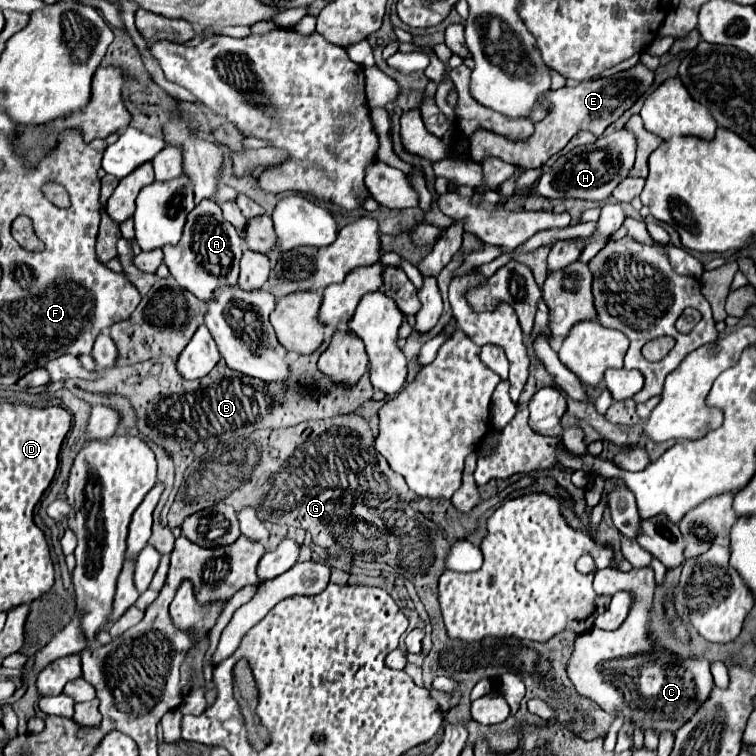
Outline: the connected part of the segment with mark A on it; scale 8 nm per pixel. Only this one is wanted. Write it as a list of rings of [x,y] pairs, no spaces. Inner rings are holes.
[[[211,199],[211,201],[201,201],[195,205],[195,209],[189,213],[183,237],[179,245],[165,245],[165,265],[173,273],[175,281],[191,291],[195,297],[201,301],[209,301],[213,297],[213,291],[219,285],[235,285],[239,277],[239,259],[243,253],[243,239],[239,231],[223,219],[221,207]]]

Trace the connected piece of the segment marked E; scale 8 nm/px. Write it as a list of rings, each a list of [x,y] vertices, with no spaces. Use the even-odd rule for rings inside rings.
[[[635,65],[611,77],[581,81],[577,87],[561,87],[557,91],[549,89],[545,93],[545,99],[549,101],[547,117],[539,123],[533,123],[535,131],[531,137],[527,137],[527,141],[511,141],[507,137],[499,137],[497,133],[487,133],[487,129],[477,129],[471,135],[469,155],[475,163],[479,163],[485,155],[493,155],[523,169],[537,169],[551,155],[559,153],[567,145],[567,141],[579,131],[587,129],[599,137],[607,129],[607,125],[611,125],[617,117],[621,117],[647,91],[647,87],[653,83],[653,77],[655,77],[653,71],[649,71],[643,65]]]

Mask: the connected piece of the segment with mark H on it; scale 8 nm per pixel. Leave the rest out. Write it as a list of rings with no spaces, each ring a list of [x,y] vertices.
[[[615,131],[609,137],[601,135],[591,145],[581,145],[557,159],[539,179],[537,193],[547,199],[593,199],[603,201],[627,177],[635,161],[635,137],[629,131]]]

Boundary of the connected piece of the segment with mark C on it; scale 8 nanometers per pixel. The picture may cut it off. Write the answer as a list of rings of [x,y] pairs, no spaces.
[[[617,567],[601,569],[595,575],[593,589],[599,595],[631,591],[635,595],[635,603],[629,617],[617,631],[589,631],[577,637],[571,661],[567,665],[569,679],[577,687],[577,693],[591,697],[611,715],[623,713],[623,721],[633,723],[633,727],[641,731],[653,729],[655,733],[675,733],[697,713],[699,705],[707,701],[707,695],[715,685],[709,671],[709,661],[679,659],[665,649],[655,647],[647,639],[647,613],[655,603],[655,573],[651,567],[631,571],[621,571]]]

